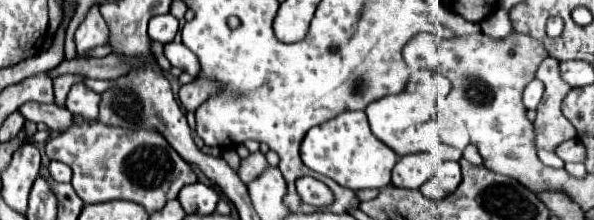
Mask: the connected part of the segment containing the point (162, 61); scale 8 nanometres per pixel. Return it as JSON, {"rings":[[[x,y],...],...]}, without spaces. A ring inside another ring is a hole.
{"rings":[[[151,40],[151,42],[153,42],[153,44],[151,44],[151,50],[153,50],[153,54],[157,58],[157,62],[163,71],[168,72],[172,66],[163,53],[163,44],[155,42],[154,40]]]}

